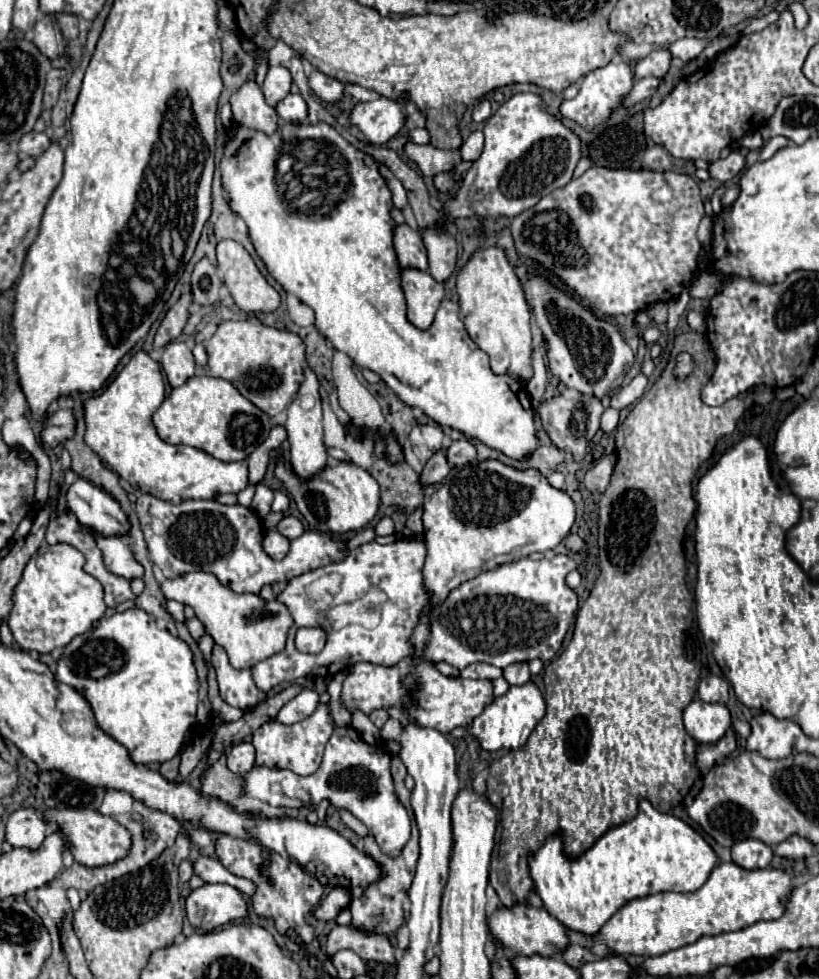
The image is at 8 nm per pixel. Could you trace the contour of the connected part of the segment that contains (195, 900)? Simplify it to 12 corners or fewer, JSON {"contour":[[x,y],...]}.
{"contour":[[204,884],[186,898],[188,922],[212,932],[246,914],[228,884]]}

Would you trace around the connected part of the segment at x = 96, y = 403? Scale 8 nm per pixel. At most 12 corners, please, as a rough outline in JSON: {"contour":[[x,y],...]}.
{"contour":[[140,350],[84,400],[86,444],[168,502],[238,494],[224,464],[158,438],[160,364]]}

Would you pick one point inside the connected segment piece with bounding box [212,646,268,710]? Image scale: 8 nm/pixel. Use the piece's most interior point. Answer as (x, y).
(237, 687)

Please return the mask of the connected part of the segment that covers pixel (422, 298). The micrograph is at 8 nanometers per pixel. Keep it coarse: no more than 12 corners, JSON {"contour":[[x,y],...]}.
{"contour":[[402,270],[408,320],[420,330],[434,322],[444,284],[428,272]]}

